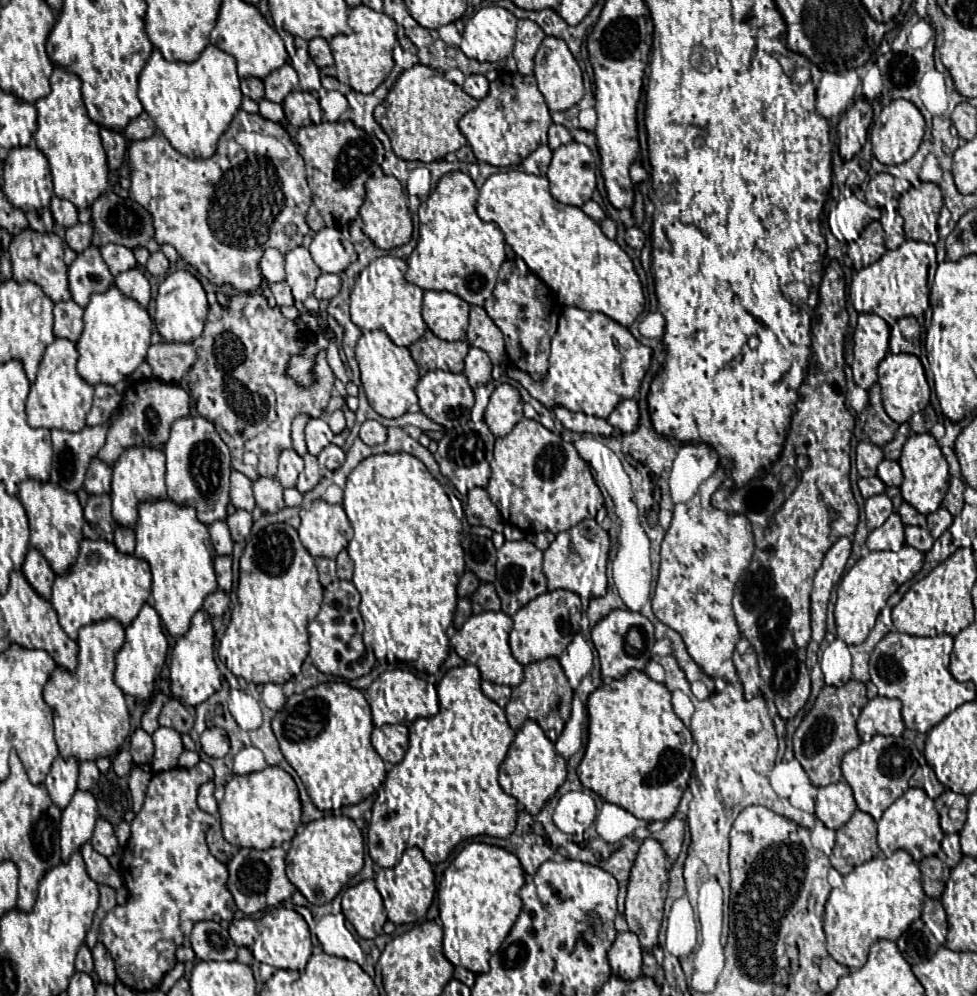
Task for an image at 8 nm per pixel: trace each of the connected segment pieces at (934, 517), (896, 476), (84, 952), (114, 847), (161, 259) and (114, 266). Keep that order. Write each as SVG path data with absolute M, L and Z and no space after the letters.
M939 507L935 513L929 513L927 515L927 531L937 539L949 525L953 523L953 515L945 509L945 507Z
M885 459L885 461L879 465L877 477L879 477L887 487L891 487L891 485L899 487L901 481L903 481L903 473L901 473L899 463L897 463L897 461L889 461L889 459Z
M81 945L79 953L77 953L75 967L77 967L77 971L81 971L81 973L93 973L93 957L91 957L91 951L87 949L87 945Z
M97 819L97 827L93 831L91 845L103 857L111 857L111 855L119 853L119 849L121 849L119 843L117 843L117 837L115 837L115 831L113 831L111 823L105 821L105 819Z
M161 251L153 253L153 255L149 257L149 261L147 261L147 271L149 271L151 275L165 275L165 273L169 271L169 261L167 261L167 257L165 257Z
M105 245L101 247L101 255L103 255L103 261L109 265L111 273L117 277L121 271L129 271L133 267L137 267L137 261L133 257L133 251L127 249L127 247L121 247L121 245Z

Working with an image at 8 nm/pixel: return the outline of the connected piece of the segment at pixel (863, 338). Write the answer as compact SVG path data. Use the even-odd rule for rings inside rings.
M873 313L859 315L857 331L853 335L853 377L863 389L877 383L877 367L889 353L889 325Z

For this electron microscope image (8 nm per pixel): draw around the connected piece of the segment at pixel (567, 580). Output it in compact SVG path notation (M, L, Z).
M585 519L579 525L571 527L569 531L557 533L555 541L543 553L543 573L547 577L549 591L555 589L573 591L581 597L583 605L591 601L591 587L593 597L603 597L607 591L609 549L611 549L609 533L595 519Z

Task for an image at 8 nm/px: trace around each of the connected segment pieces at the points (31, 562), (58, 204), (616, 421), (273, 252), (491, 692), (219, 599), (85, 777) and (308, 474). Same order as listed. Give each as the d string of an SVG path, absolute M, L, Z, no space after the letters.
M29 549L21 571L23 571L23 575L27 577L29 585L31 585L43 599L51 599L51 585L53 585L55 573L51 571L49 563L45 561L45 557L43 557L37 549Z
M53 197L49 209L51 209L51 213L53 213L55 223L63 225L65 229L77 225L77 209L75 209L75 205L73 205L71 201L67 201L67 199L59 199L59 197Z
M623 399L613 413L609 415L609 423L619 429L621 433L629 433L637 429L637 419L639 419L639 409L637 409L637 401L635 399Z
M267 249L261 259L261 271L267 283L285 281L285 267L283 267L283 255L277 249Z
M483 681L481 687L483 687L483 693L485 693L489 699L493 699L499 707L505 707L505 705L507 705L509 695L511 695L511 689L509 689L507 685L495 685L495 683L491 683L491 681Z
M215 591L213 595L209 595L203 603L203 609L211 615L211 617L221 617L229 607L229 595L223 591Z
M93 761L79 763L79 783L77 783L77 787L81 791L89 791L97 779L99 779L99 769Z
M307 453L307 455L303 455L303 461L305 461L305 469L299 473L297 489L301 493L307 493L321 481L321 471L319 471L319 465L317 465L317 457Z

